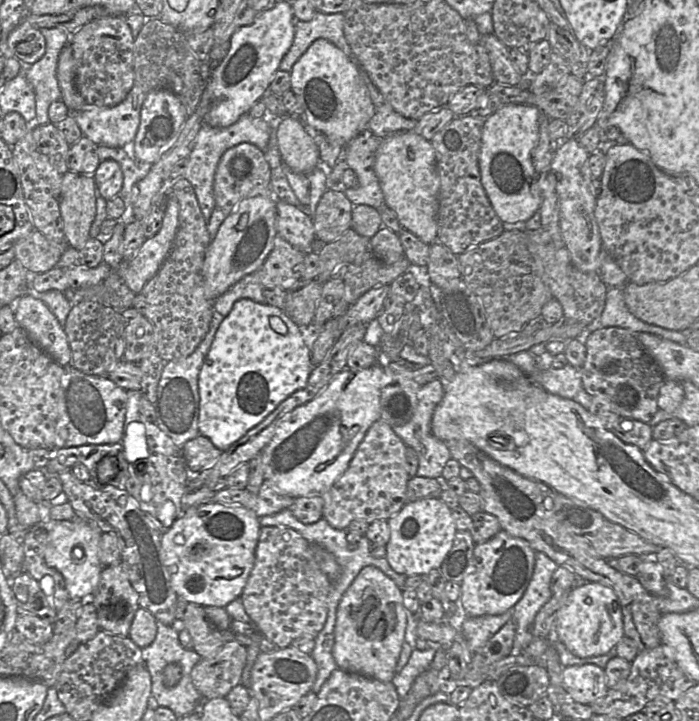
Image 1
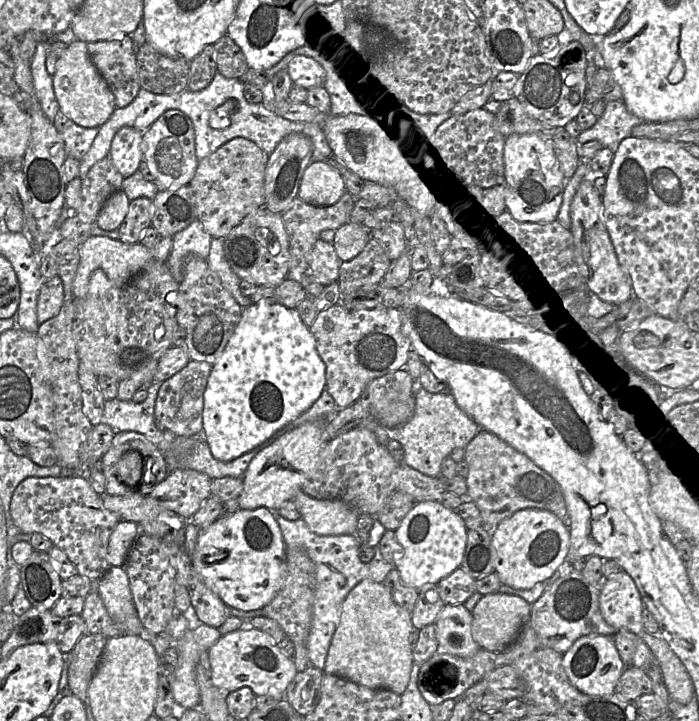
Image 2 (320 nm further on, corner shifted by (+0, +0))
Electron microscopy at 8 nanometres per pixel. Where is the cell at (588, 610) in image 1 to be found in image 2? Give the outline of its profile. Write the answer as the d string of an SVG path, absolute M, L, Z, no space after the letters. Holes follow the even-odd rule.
M623 571L613 578L606 578L600 586L599 608L604 620L616 630L628 630L639 634L643 631L644 604L633 578Z

